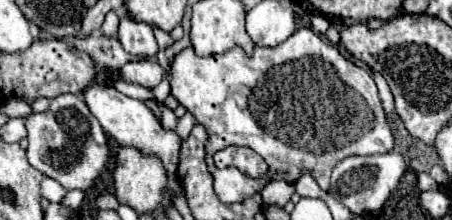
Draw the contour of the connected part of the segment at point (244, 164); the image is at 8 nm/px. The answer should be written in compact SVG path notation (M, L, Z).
M226 146L214 154L214 162L220 169L233 166L251 178L262 178L268 172L264 158L246 146Z

